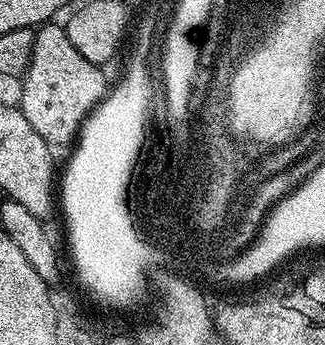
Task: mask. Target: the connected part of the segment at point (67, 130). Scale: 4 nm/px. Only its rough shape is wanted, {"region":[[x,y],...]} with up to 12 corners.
{"region":[[63,24],[32,38],[23,124],[49,146],[77,140],[109,92]]}

